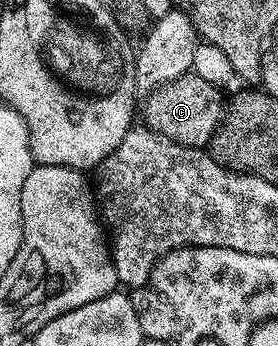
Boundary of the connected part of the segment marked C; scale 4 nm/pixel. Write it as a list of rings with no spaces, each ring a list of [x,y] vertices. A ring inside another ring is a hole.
[[[181,72],[177,78],[161,85],[154,85],[149,91],[149,99],[144,99],[144,125],[158,138],[173,142],[177,146],[205,148],[209,137],[220,122],[223,113],[222,91],[194,72]]]

